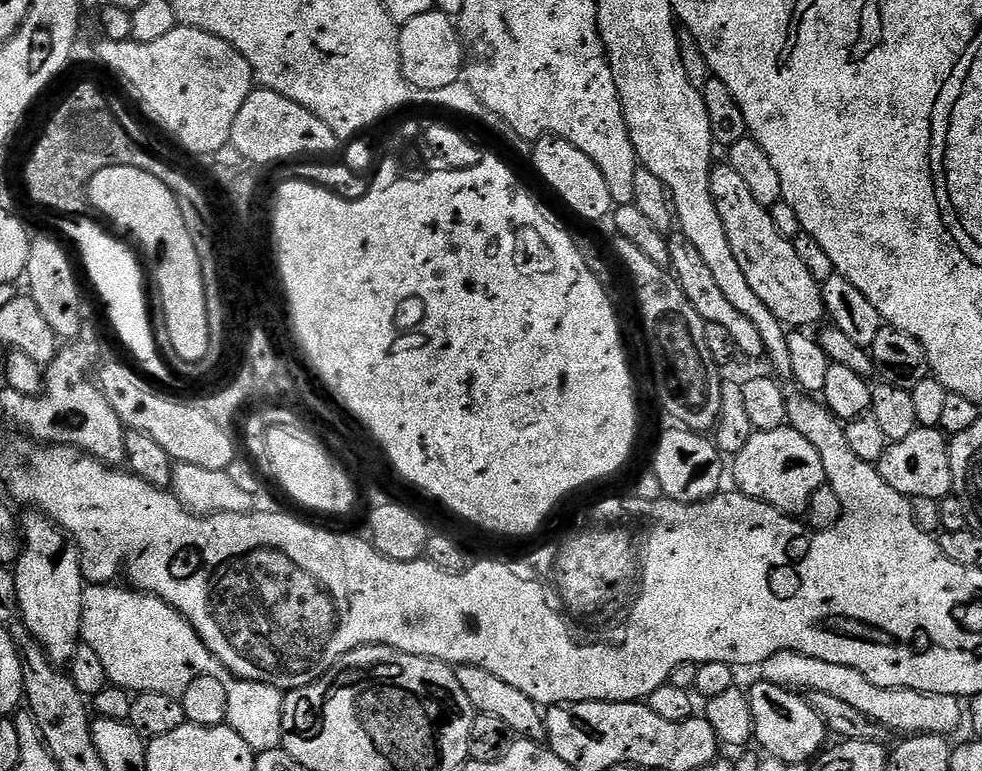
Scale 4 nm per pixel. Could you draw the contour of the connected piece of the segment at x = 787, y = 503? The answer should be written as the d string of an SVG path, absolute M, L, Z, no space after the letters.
M785 426L778 430L753 431L750 442L742 446L735 456L730 476L736 479L735 487L745 496L769 504L785 514L807 513L814 490L826 483L825 457L798 430Z

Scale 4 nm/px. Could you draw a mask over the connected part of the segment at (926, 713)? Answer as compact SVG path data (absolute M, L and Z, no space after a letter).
M779 652L766 658L764 664L759 665L758 672L763 679L772 684L785 686L800 686L805 684L805 689L813 692L834 694L834 698L842 698L850 706L862 710L871 720L884 725L885 729L900 734L927 734L929 736L951 737L951 732L960 728L960 723L965 723L966 708L962 705L961 697L950 694L926 694L913 688L883 688L874 686L858 670L850 666L838 666L838 662L822 662L822 658L810 658L806 654L797 652Z

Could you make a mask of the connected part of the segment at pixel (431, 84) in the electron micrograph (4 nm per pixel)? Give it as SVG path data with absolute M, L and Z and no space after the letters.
M433 10L410 18L400 28L400 61L405 78L422 90L442 90L461 83L466 72L466 53L453 17Z

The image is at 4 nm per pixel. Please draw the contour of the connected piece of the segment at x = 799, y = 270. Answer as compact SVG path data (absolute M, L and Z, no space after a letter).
M727 166L713 167L710 194L714 198L714 206L718 206L718 218L722 218L722 226L726 226L726 238L730 238L730 250L734 250L734 258L738 258L738 266L742 266L742 274L746 274L746 282L750 282L754 294L758 295L758 298L761 298L770 311L786 326L811 328L810 326L816 323L819 325L826 316L824 299L821 296L821 283L813 278L810 270L806 270L802 258L798 258L795 243L778 234L778 226L774 226L771 211L764 208L762 202L754 199L754 194L747 188L738 170Z

